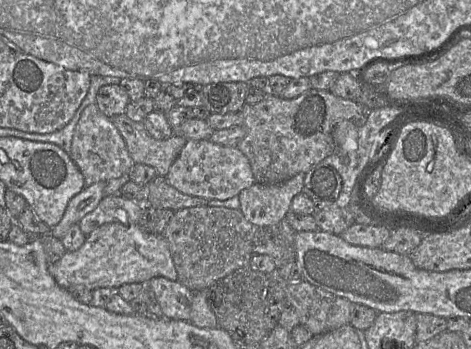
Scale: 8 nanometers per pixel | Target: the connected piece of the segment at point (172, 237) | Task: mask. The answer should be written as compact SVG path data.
M194 206L175 211L163 236L169 245L177 281L192 292L206 291L216 281L249 266L255 227L240 209Z

